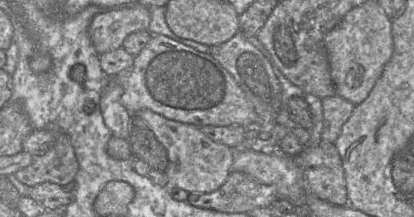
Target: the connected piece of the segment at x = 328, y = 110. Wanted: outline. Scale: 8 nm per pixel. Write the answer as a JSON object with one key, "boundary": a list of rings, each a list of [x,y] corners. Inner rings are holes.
{"boundary":[[[339,95],[322,98],[323,129],[322,140],[335,143],[342,126],[349,119],[356,105]]]}

